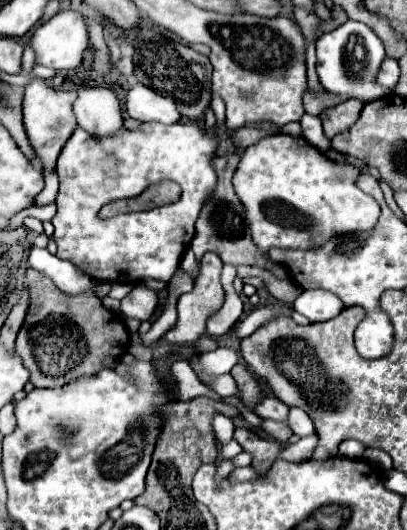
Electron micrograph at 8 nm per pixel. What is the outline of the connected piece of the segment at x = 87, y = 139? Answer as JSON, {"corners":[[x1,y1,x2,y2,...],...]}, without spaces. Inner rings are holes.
{"corners":[[180,120,174,126,166,126,160,122,142,124,142,130,122,130,112,138,92,138,82,128,66,142,64,150,58,156,58,176,60,176,60,190,56,196,58,212,52,218,54,224,54,242,58,246,56,256,62,260,70,260,78,266,84,274,94,280,108,280,108,282,128,282,136,284,144,278,156,278,168,282,176,272,184,250,190,246,194,236,194,222,202,208,202,202,208,198,212,188,216,186,216,174,210,164,216,152,216,138,204,134,196,122],[160,180,174,180,180,184,182,194,176,202,166,206,156,206,146,212,130,212,130,214,116,214,108,220,100,218,100,208,118,198,136,198,148,184]]}

